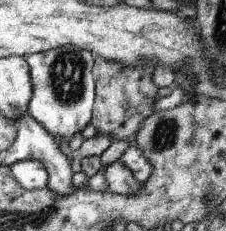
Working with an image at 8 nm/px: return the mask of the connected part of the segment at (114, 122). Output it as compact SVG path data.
M94 56L91 74L94 82L94 100L90 114L90 124L96 134L109 136L111 141L124 140L132 144L141 122L153 111L153 102L157 98L157 87L151 81L154 66L133 66L127 68L117 62L105 62Z

